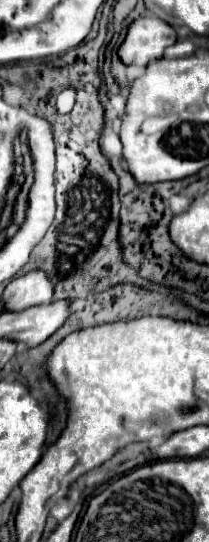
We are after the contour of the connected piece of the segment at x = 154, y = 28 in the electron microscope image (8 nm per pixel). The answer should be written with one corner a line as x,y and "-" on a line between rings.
142,16
138,20
134,20
128,28
128,34
126,34
126,40
124,44
120,46
118,54
120,54
120,60
128,66
148,66
148,62
152,60
158,60
162,58
164,50
168,46
172,46
176,42
176,30
172,26
168,26
168,22
156,18
156,16

